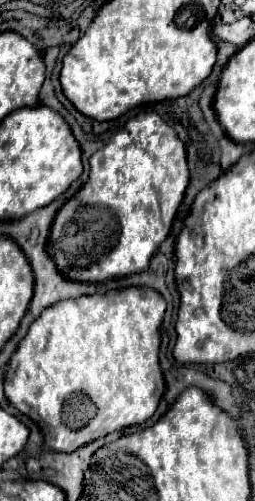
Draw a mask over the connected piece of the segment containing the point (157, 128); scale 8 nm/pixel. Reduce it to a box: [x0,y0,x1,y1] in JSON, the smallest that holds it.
[48,111,190,283]

